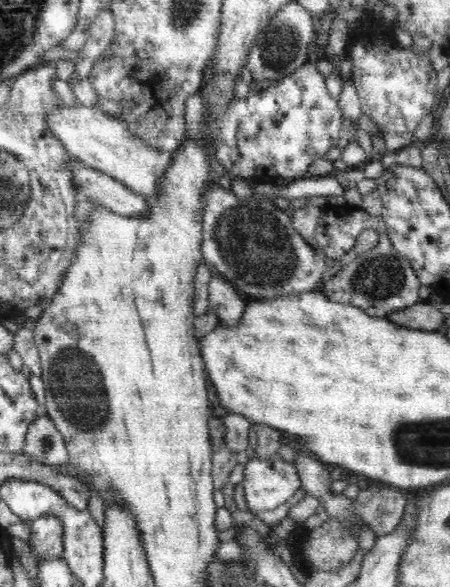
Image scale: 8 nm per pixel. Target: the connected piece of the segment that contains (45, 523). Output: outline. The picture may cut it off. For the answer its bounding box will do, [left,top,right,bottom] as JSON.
[27,516,64,561]

